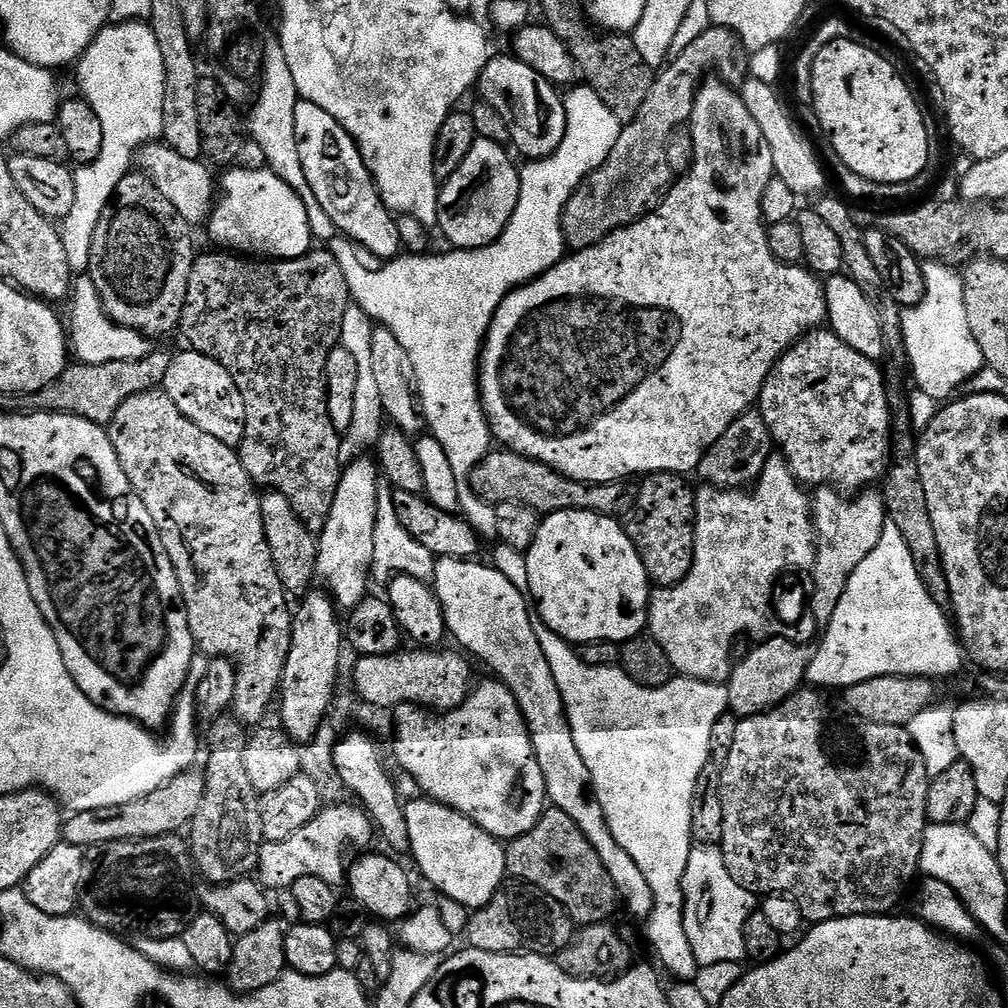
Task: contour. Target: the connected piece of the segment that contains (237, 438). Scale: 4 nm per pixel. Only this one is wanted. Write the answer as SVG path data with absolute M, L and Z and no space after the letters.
M183 350L176 352L170 362L170 370L166 370L162 390L206 434L218 438L218 442L226 442L239 446L246 430L246 402L234 382L234 378L214 358L201 352Z

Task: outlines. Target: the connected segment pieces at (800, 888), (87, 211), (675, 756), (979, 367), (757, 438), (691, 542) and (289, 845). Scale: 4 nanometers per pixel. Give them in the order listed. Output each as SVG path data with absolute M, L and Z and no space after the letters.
M804 686L799 692L781 702L778 707L771 708L768 712L759 712L757 716L743 717L738 731L734 733L734 747L730 749L730 758L726 758L720 769L723 833L718 847L724 856L726 870L730 870L730 878L734 878L738 886L760 898L777 894L791 897L801 908L803 919L812 926L837 918L889 915L895 909L892 907L903 898L908 883L910 888L921 871L923 840L930 825L928 819L930 777L926 770L926 762L912 740L912 733L905 726L878 726L878 722L866 722L843 711L835 712L824 696L827 695L823 691L812 686Z
M112 22L92 39L91 46L80 57L76 70L76 80L80 83L79 95L87 100L95 114L98 114L103 133L101 154L94 163L95 170L100 172L91 172L94 170L88 166L80 166L73 171L74 207L59 225L62 246L66 246L66 258L70 262L73 273L84 274L90 266L90 246L94 246L94 230L98 230L98 222L102 214L113 203L118 182L122 182L122 178L133 171L134 161L140 149L159 141L164 135L162 106L166 94L166 66L162 66L162 46L158 46L158 38L154 38L151 23Z
M533 610L530 614L530 622L534 622L534 634L538 634L538 642L542 642L542 651L546 653L546 659L550 661L550 670L554 670L554 682L558 682L558 690L562 690L562 702L566 706L566 714L570 722L570 730L574 734L574 743L582 754L582 762L586 762L586 770L590 770L592 779L592 790L596 793L598 802L602 806L602 814L606 814L606 822L610 826L610 834L614 834L614 842L638 862L638 870L642 870L646 882L650 882L650 894L654 894L654 906L652 914L646 921L648 927L648 940L660 959L659 967L665 973L669 972L676 982L692 982L696 972L701 968L700 963L694 958L694 950L690 950L690 942L686 938L686 926L684 925L684 891L682 890L682 878L686 874L686 862L690 858L694 847L691 834L691 802L694 801L695 787L698 785L698 776L702 768L708 764L712 751L710 750L710 730L722 714L729 711L728 689L724 684L711 684L708 680L689 680L687 678L674 678L666 686L661 688L644 688L635 684L633 680L624 673L623 667L613 666L611 668L595 668L580 660L580 653L567 640L561 638L557 632L551 632L544 625L539 612Z
M939 262L925 263L923 269L927 292L922 302L900 313L904 334L902 350L908 354L908 364L912 367L912 376L917 386L930 399L948 402L961 391L959 388L967 380L985 371L986 365L966 318L963 275L955 267Z
M758 410L743 412L738 419L708 448L698 469L705 485L725 490L744 490L760 479L766 462L774 455L774 441Z
M654 472L643 477L644 485L636 496L636 509L632 517L626 520L626 531L632 544L638 550L642 562L648 571L649 581L662 588L673 588L690 574L694 562L696 545L696 494L693 485L688 485L683 475L674 472Z
M336 804L333 808L321 807L319 814L306 826L302 826L298 834L290 834L290 838L282 842L264 843L260 847L259 883L268 890L291 889L298 878L317 876L322 878L322 882L330 882L333 886L340 886L340 883L343 885L346 869L350 864L348 851L351 848L371 849L368 847L372 844L372 832L374 836L371 816L363 807L352 804Z

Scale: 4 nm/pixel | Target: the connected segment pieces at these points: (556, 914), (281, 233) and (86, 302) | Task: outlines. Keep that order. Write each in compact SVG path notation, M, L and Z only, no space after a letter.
M505 882L485 905L469 915L466 944L483 952L533 952L539 956L555 957L568 945L573 935L574 925L568 912L557 900L550 898L550 894L532 884Z
M240 167L225 171L228 173L220 181L220 197L206 226L218 243L215 245L246 256L277 260L302 257L311 251L312 227L298 193L269 168Z
M80 278L75 281L74 291L70 296L72 304L72 324L70 320L70 352L79 363L101 364L102 362L122 362L146 358L154 351L154 344L143 332L135 332L115 324L104 313L100 305L100 295L90 278Z

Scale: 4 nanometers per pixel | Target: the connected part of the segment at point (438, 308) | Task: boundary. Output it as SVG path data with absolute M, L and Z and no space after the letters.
M576 86L572 93L564 96L566 110L566 134L562 138L562 146L545 160L534 160L520 168L520 189L518 190L518 206L510 218L510 222L490 246L485 248L461 248L448 250L445 256L433 254L411 255L400 254L395 259L384 262L380 270L369 271L355 258L352 240L337 234L330 241L330 251L338 258L338 266L342 266L342 274L346 274L346 286L349 297L355 307L361 308L379 327L388 328L402 344L410 359L414 362L414 373L417 378L416 394L419 399L419 410L423 413L427 431L445 448L446 457L450 460L451 469L458 482L458 498L460 509L468 525L485 541L496 540L498 525L496 521L496 505L478 498L468 479L473 470L486 458L493 447L494 437L488 426L488 415L484 412L484 403L480 400L480 354L484 347L484 338L492 317L496 315L498 306L515 288L530 284L543 272L549 272L558 261L566 255L564 228L560 219L564 216L564 208L570 198L578 190L578 186L614 150L614 142L618 142L618 134L622 121L615 116L598 98L598 94L590 86Z

